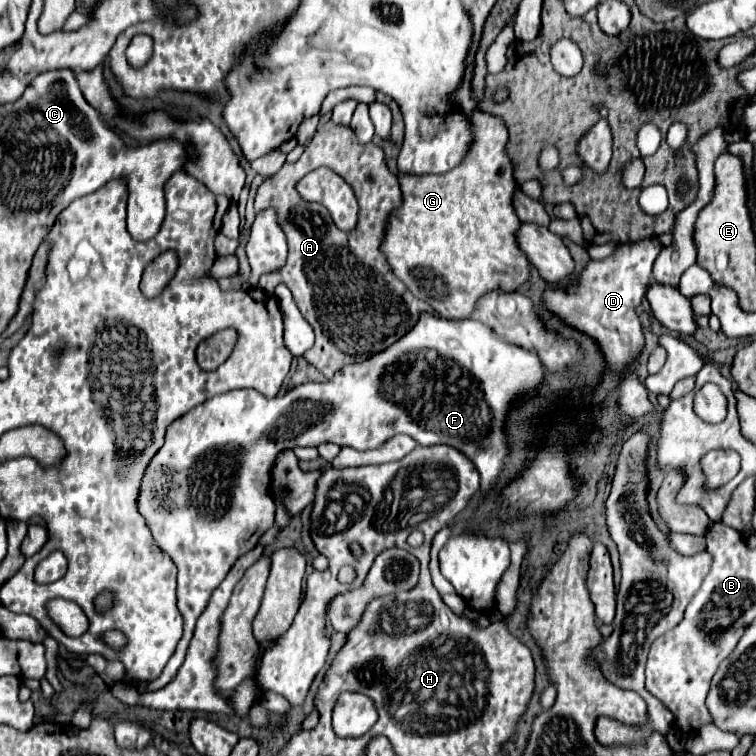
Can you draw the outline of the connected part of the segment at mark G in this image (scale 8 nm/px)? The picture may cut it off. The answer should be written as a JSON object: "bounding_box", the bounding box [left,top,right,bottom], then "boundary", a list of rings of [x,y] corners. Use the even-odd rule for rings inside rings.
{"bounding_box":[381,112,529,318],"boundary":[[[469,112],[467,120],[471,124],[473,142],[459,166],[445,174],[397,174],[403,204],[395,208],[385,226],[385,236],[381,240],[381,252],[391,266],[393,274],[409,288],[409,292],[427,302],[443,318],[467,318],[475,306],[475,300],[489,290],[517,290],[529,276],[529,264],[515,246],[513,232],[519,226],[519,218],[511,206],[511,194],[517,190],[513,168],[505,156],[507,128],[501,118]]]}

